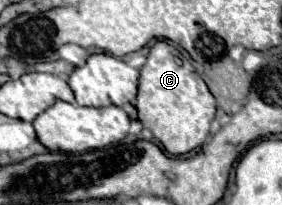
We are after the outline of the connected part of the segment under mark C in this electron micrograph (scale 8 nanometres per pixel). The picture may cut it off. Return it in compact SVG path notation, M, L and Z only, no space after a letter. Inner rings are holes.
M158 40L148 52L148 62L140 70L134 106L144 128L148 128L156 140L162 142L166 152L174 156L202 146L216 116L216 100L210 94L206 82L196 74L190 62L178 58L178 50L166 40Z

